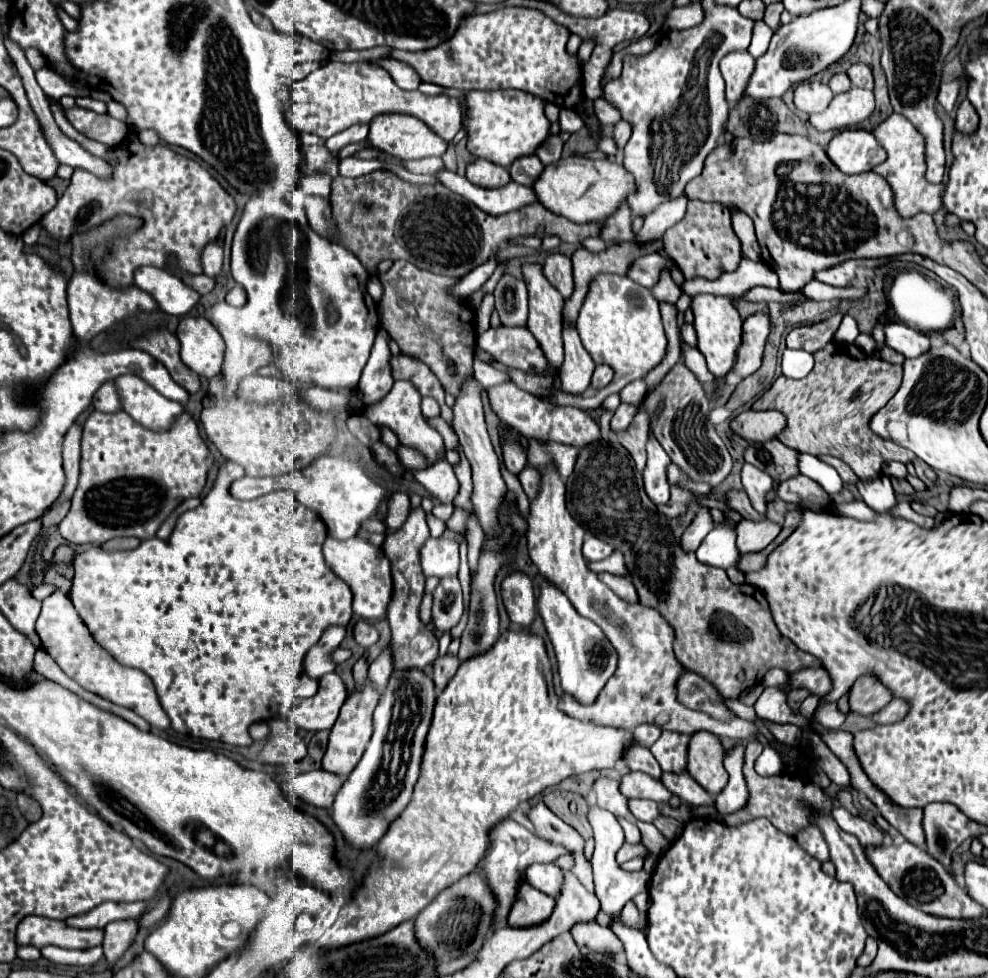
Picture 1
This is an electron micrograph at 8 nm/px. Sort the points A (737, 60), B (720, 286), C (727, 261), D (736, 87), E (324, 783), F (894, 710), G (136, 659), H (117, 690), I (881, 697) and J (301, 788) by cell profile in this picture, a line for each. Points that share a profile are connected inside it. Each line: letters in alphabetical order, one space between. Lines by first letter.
A D
B
C
E J
F
G
H
I

